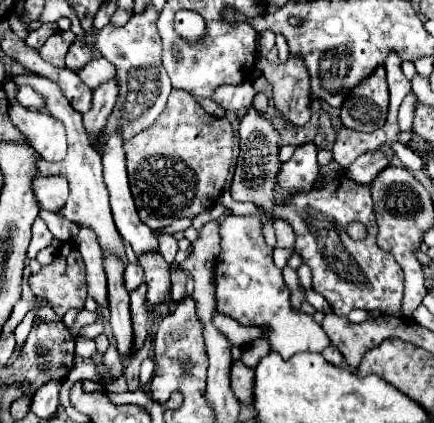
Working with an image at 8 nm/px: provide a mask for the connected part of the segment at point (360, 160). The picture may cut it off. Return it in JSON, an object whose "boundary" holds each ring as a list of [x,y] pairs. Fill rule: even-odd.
{"boundary":[[[381,151],[375,153],[363,153],[359,155],[351,165],[345,167],[345,175],[361,185],[369,185],[375,179],[375,173],[381,169],[385,169],[389,165],[387,157]]]}

